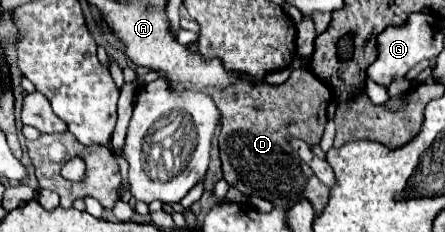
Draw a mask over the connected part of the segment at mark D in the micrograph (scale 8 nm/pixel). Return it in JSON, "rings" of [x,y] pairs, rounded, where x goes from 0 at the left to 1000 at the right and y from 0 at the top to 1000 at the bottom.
{"rings":[[[665,302],[629,362],[521,362],[490,397],[490,379],[458,388],[494,474],[494,690],[503,776],[557,845],[589,845],[620,897],[647,905],[665,862],[697,862],[710,922],[737,871],[737,802],[728,802],[697,716],[643,629],[643,578],[688,603],[697,629],[715,621],[737,526],[733,466],[746,397],[701,310]]]}

